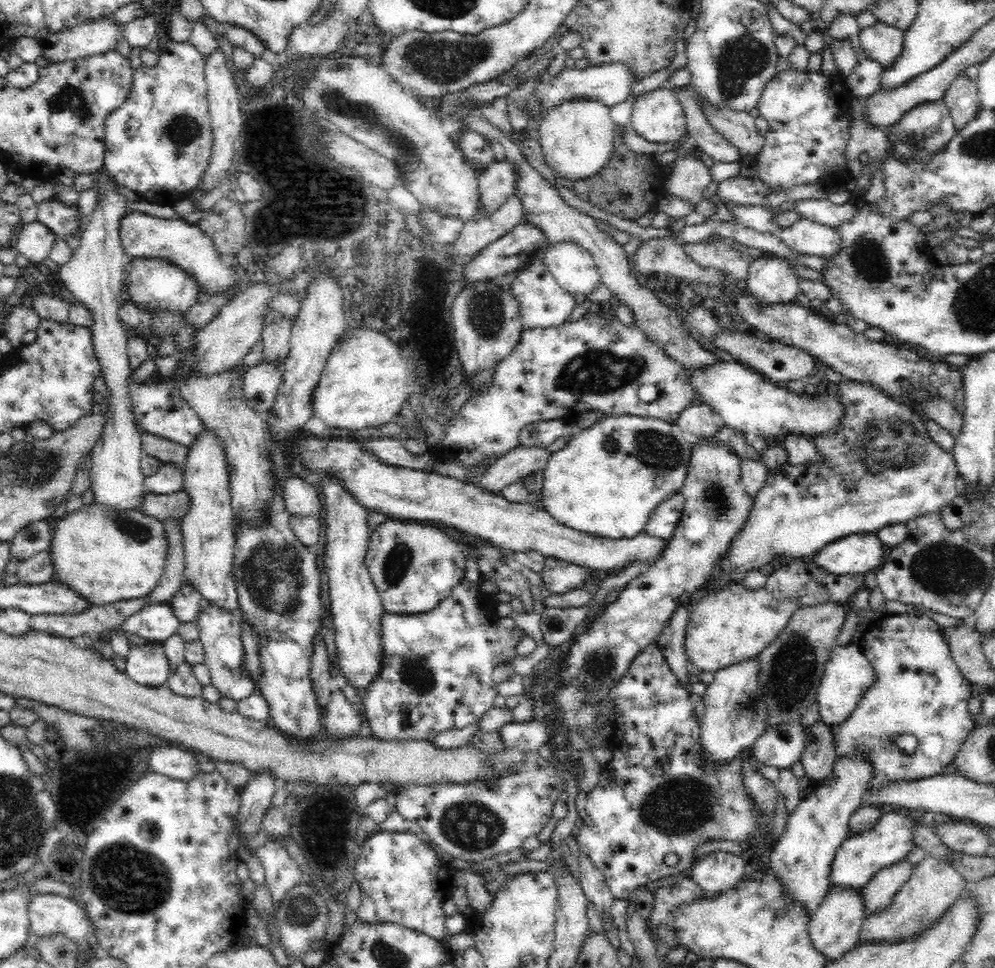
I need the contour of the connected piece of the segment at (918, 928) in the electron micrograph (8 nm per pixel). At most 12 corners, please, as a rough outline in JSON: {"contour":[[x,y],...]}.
{"contour":[[927,855],[885,914],[867,918],[864,941],[930,928],[968,885]]}

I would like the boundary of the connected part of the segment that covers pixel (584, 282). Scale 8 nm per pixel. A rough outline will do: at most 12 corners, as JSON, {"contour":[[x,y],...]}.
{"contour":[[547,245],[541,262],[558,285],[588,300],[602,284],[593,256]]}

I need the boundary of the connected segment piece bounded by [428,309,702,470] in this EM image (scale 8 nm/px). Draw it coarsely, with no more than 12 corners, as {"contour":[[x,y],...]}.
{"contour":[[591,310],[524,329],[448,418],[468,468],[586,411],[675,424],[686,368]]}

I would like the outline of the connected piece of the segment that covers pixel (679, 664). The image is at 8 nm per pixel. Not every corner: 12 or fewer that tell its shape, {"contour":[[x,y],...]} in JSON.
{"contour":[[676,608],[657,638],[675,679],[692,698],[686,667],[689,612]]}

